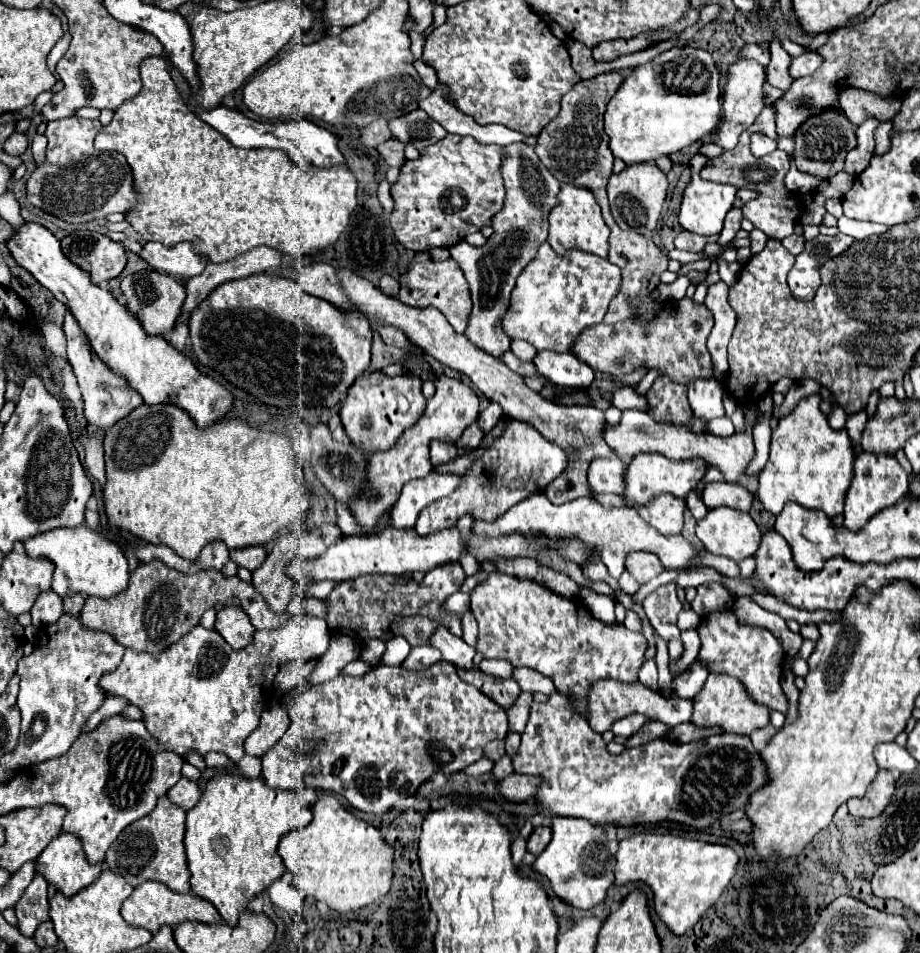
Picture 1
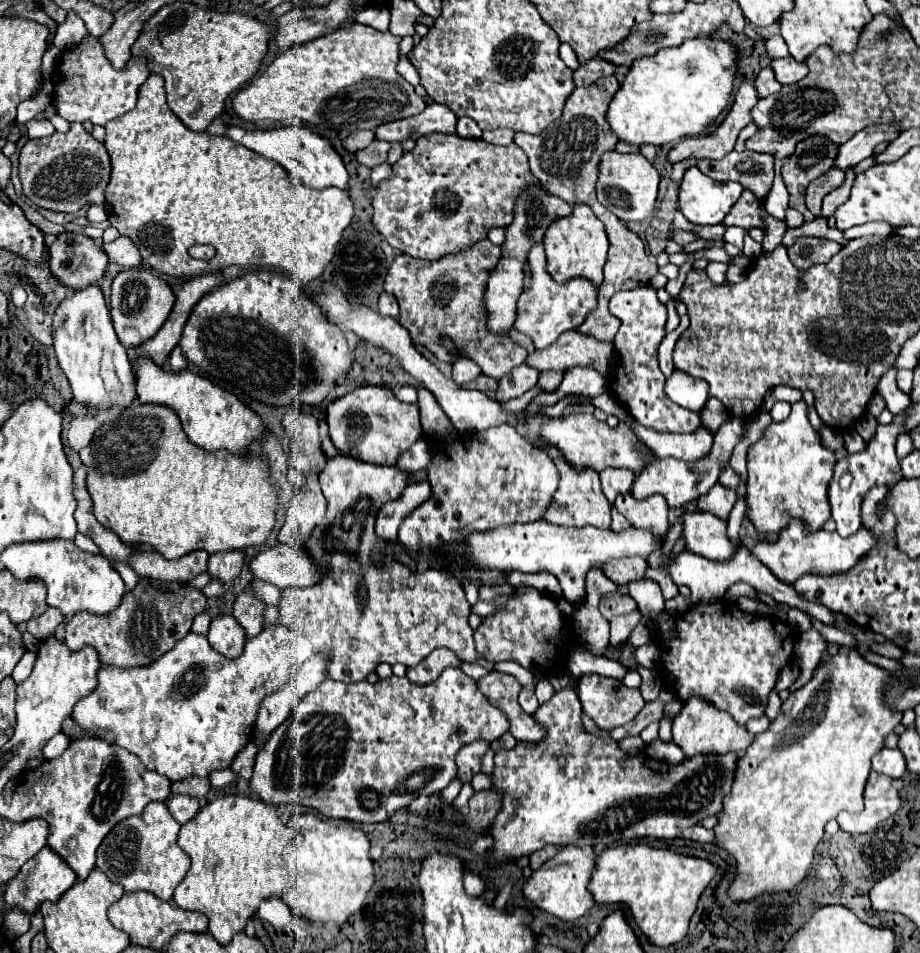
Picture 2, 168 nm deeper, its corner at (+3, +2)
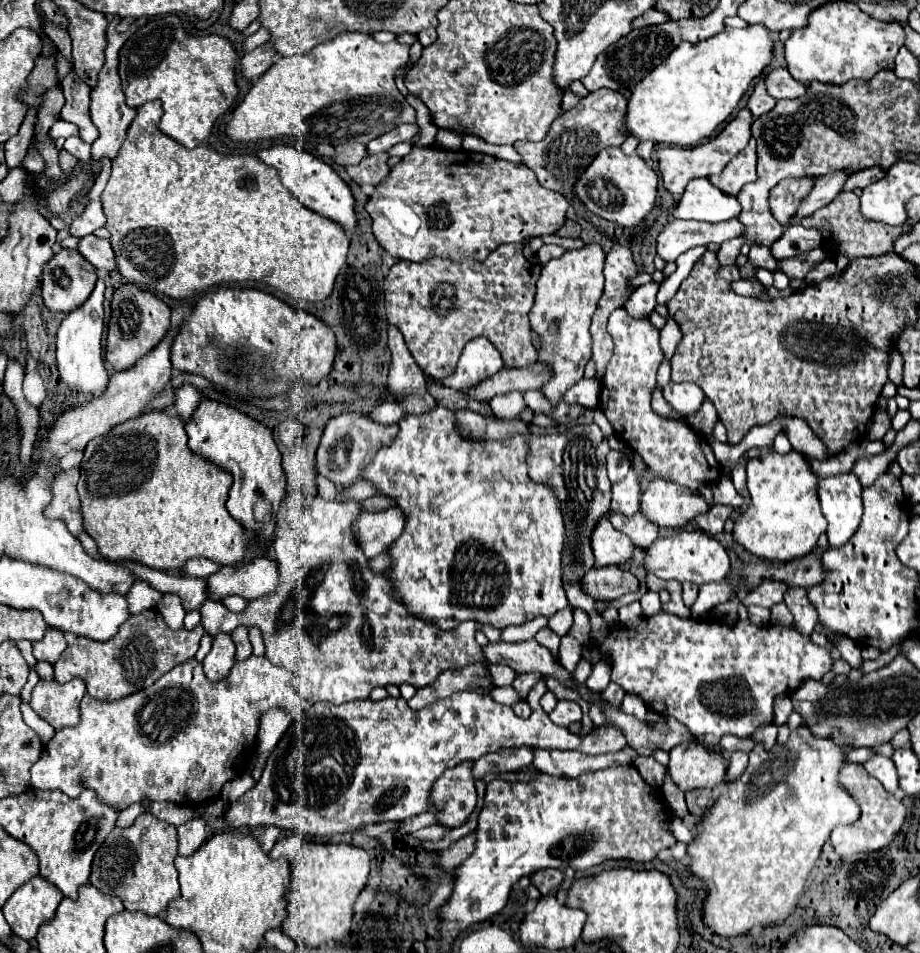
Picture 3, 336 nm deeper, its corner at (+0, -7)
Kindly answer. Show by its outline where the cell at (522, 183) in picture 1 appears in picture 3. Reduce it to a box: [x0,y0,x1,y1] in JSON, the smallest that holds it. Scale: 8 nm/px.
[556,218,580,238]

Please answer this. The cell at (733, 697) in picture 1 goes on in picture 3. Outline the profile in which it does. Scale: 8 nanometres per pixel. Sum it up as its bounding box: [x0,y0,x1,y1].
[668,738,728,792]

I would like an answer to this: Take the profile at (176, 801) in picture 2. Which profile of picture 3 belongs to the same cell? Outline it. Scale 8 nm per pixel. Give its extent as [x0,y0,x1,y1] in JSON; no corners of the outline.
[176,818,208,856]

